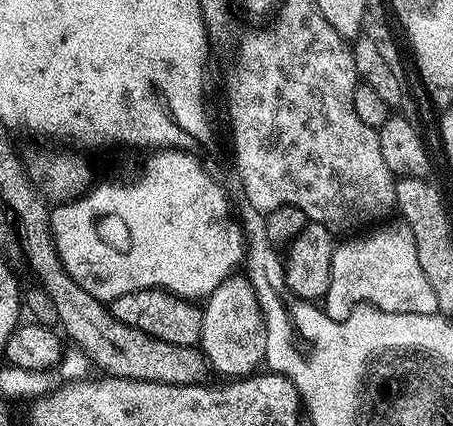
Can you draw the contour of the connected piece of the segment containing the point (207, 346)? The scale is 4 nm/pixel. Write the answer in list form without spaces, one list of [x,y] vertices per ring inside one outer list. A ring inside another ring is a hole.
[[[230,277],[219,285],[204,300],[201,312],[201,342],[199,350],[204,356],[206,364],[213,367],[219,374],[225,375],[230,380],[240,379],[246,375],[252,375],[264,364],[265,350],[267,349],[267,331],[265,318],[261,312],[259,301],[255,297],[255,289],[249,283],[248,278]]]

